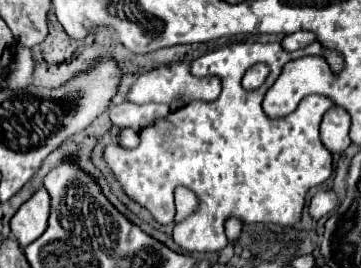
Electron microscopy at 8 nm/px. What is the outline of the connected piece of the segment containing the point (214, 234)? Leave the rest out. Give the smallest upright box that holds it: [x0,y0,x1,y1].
[105,41,343,251]

